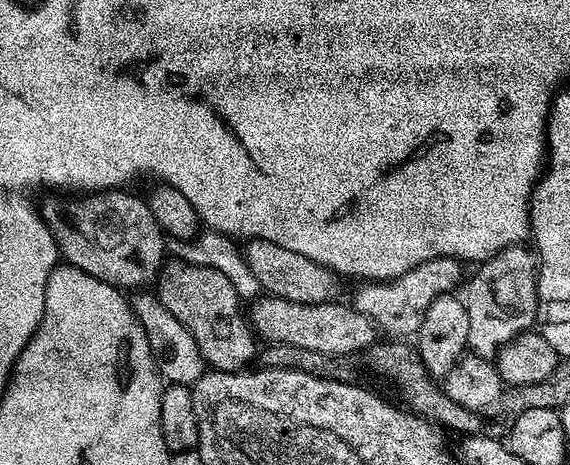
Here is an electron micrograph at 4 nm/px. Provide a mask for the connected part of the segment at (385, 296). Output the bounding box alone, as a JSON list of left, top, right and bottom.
[351,256,462,338]

